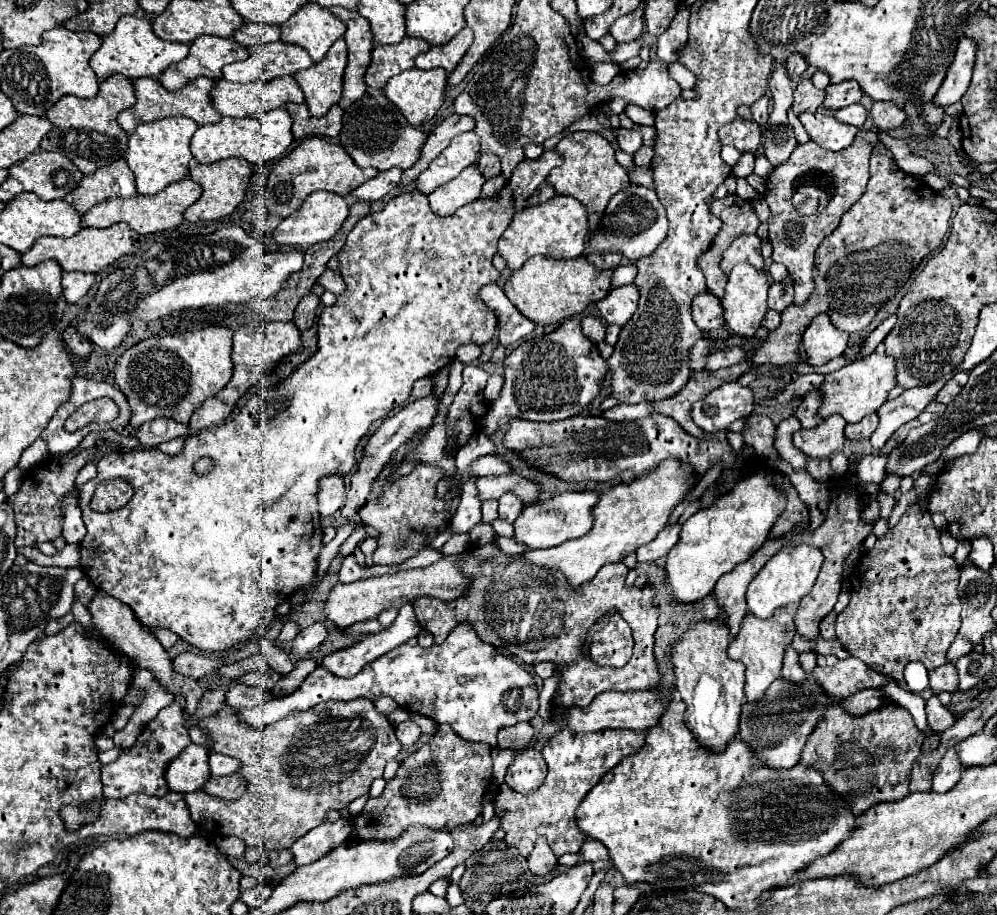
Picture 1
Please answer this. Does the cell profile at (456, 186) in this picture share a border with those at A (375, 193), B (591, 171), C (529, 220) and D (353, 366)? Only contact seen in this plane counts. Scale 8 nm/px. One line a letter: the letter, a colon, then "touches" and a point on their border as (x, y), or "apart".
A: apart
B: apart
C: apart
D: touches (447, 215)

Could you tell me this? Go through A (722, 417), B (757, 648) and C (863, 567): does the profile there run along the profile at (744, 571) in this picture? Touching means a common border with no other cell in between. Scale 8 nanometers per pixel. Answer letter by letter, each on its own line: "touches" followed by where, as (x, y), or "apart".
A: apart
B: touches (740, 625)
C: apart

